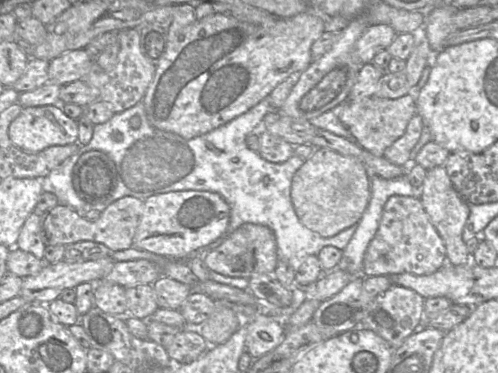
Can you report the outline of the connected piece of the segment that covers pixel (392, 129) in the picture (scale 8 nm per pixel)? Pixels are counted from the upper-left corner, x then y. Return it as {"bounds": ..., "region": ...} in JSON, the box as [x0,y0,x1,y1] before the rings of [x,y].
{"bounds":[334,94,417,157],"region":[[[407,94],[398,99],[373,95],[361,100],[347,100],[334,109],[339,120],[354,137],[354,141],[377,157],[383,157],[385,150],[403,136],[409,121],[417,114],[414,94]]]}

